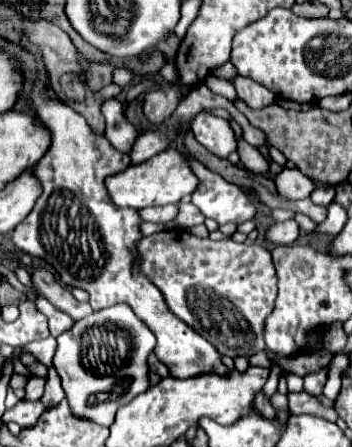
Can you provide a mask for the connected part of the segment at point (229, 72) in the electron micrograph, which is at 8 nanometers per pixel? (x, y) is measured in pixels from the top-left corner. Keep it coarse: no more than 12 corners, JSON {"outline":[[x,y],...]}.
{"outline":[[230,61],[212,71],[220,79],[232,81],[238,71]]}

